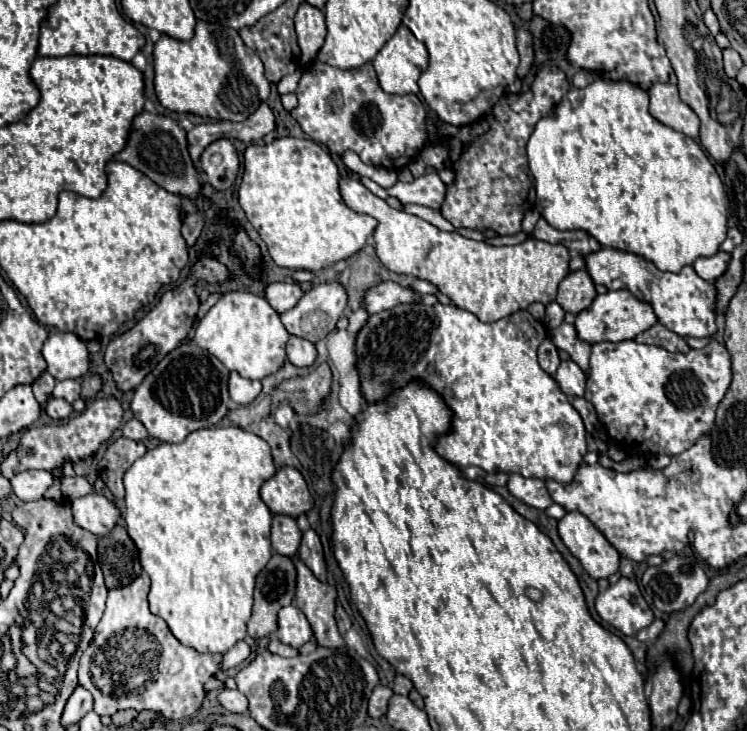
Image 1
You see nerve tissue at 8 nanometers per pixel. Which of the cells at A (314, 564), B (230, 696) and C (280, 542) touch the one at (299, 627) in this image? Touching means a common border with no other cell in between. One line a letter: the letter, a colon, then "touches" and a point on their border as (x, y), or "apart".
A: apart
B: apart
C: apart

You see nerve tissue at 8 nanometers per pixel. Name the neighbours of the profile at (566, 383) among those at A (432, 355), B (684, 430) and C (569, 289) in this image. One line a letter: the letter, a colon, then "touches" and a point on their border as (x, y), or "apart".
A: touches (560, 388)
B: touches (585, 384)
C: apart

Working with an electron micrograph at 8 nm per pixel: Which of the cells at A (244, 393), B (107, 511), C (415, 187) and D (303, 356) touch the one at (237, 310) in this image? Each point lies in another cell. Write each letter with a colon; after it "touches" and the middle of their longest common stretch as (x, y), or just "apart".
A: touches (245, 376)
B: apart
C: apart
D: touches (285, 348)

